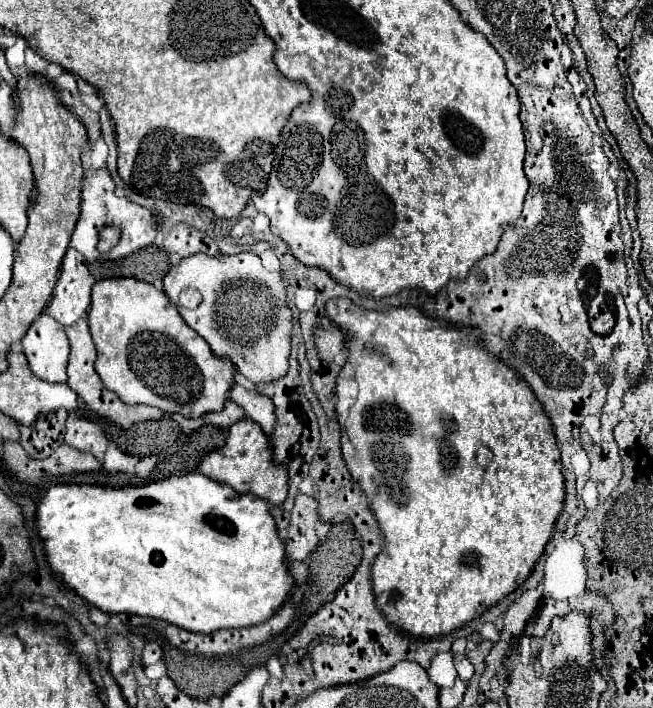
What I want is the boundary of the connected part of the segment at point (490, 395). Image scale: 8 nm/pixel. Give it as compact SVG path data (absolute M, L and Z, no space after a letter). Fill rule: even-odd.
M349 298L329 300L325 306L325 314L329 320L333 320L335 326L341 326L341 330L347 336L345 344L347 362L341 368L335 386L335 396L337 396L335 410L337 410L337 422L341 426L343 460L351 472L351 478L361 486L367 498L371 498L371 506L377 516L379 528L387 540L385 548L371 566L377 606L383 610L385 618L405 634L417 638L437 638L439 634L441 636L451 634L453 630L465 626L467 622L483 614L483 610L487 608L483 600L491 600L491 606L495 606L501 598L505 598L517 586L521 586L525 578L531 574L535 562L543 554L545 544L553 534L553 522L563 510L565 490L563 490L559 448L555 442L551 420L547 418L541 402L533 396L531 388L523 382L523 378L503 360L497 360L491 352L483 348L481 332L477 328L447 326L441 320L425 316L421 310L413 306L401 306L401 308L393 306L389 310L369 312L357 308Z

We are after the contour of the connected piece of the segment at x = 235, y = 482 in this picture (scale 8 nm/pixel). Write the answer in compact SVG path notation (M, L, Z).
M249 418L231 426L227 444L223 448L207 454L199 464L199 472L203 472L205 476L209 476L213 480L229 484L237 492L249 492L259 498L265 498L273 506L281 504L287 498L287 478L289 478L287 466L275 464L269 438L261 430L261 426L257 426L257 422L253 422Z

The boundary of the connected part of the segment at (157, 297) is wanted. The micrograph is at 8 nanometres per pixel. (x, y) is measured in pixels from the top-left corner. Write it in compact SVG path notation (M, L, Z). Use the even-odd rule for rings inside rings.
M135 278L95 282L89 332L97 350L95 370L103 384L125 404L147 404L165 414L179 412L185 418L199 418L223 408L233 384L233 362L217 358L207 342L177 314L169 298L153 284ZM131 320L135 320L135 328Z

